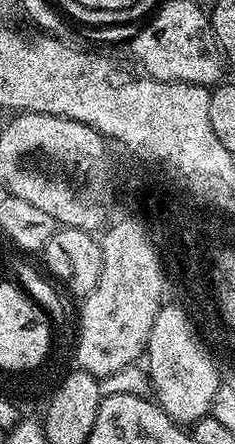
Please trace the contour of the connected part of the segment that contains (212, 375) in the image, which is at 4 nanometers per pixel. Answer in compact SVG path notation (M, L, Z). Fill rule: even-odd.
M166 303L158 309L149 335L148 360L152 395L171 419L182 426L192 426L212 413L219 383L217 368L213 365L215 356L198 336L198 325L181 304Z

